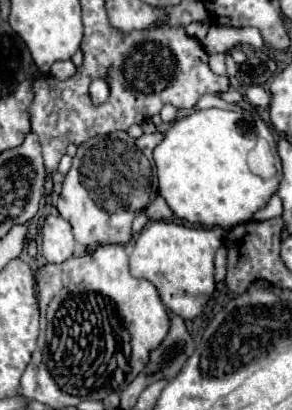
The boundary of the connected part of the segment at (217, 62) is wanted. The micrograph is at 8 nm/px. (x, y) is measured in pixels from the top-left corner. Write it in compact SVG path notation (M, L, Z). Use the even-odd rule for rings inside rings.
M213 53L209 59L209 67L217 75L225 75L225 53Z

